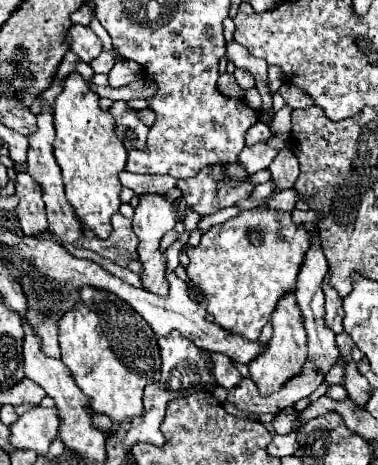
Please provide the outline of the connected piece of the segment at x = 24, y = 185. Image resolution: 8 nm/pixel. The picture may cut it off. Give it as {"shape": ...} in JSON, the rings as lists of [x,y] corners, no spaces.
{"shape":[[[18,173],[16,195],[20,197],[16,213],[18,213],[18,219],[20,219],[22,233],[36,237],[44,231],[48,231],[44,201],[42,201],[42,189],[28,173]]]}

